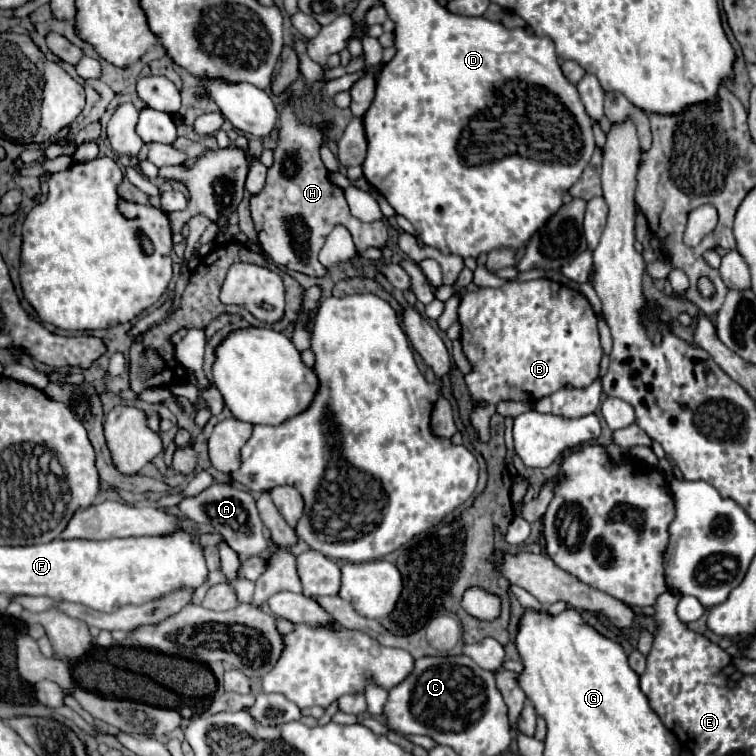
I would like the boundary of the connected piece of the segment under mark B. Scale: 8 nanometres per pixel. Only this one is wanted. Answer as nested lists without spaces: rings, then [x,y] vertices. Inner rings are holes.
[[[557,280],[507,282],[501,288],[479,288],[459,302],[461,344],[473,366],[465,376],[473,400],[471,424],[481,442],[489,442],[489,420],[499,402],[541,400],[567,384],[585,388],[599,374],[603,356],[597,316],[589,300]]]

